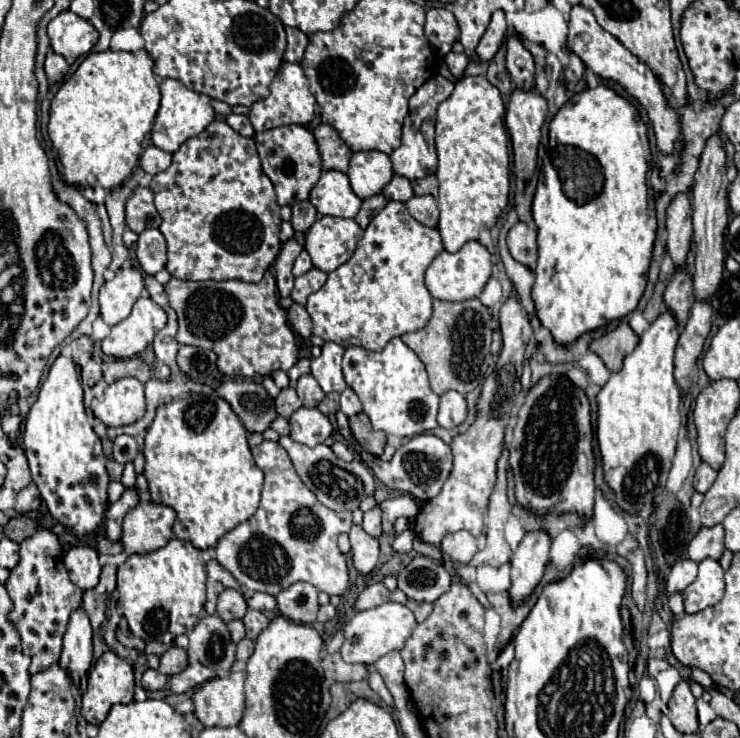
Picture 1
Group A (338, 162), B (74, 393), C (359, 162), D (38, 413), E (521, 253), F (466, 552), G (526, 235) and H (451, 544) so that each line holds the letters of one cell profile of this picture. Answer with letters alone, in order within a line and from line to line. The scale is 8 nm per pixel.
A
B D
C
E G
F H

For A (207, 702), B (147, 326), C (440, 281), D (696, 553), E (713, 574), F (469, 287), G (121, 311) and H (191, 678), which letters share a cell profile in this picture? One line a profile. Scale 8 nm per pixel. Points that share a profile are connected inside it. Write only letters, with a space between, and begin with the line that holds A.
A
B
C F
D
E
G
H

